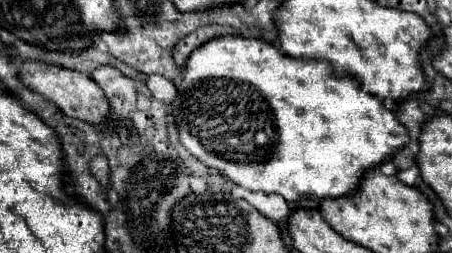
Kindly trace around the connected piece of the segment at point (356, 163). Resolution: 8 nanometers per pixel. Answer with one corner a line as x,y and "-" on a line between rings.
219,36
219,38
213,38
205,44
201,44
187,58
187,64
181,72
179,82
175,82
175,86
177,86
177,98
171,102
171,112
173,112
173,118
175,118
175,126
179,130
181,146
187,152
191,152
197,160
201,160
205,166
215,168
219,174
223,174
231,182
243,186
245,190
265,192
265,194
281,194
289,204
297,202
297,200
303,200
303,198
323,200
323,198
339,198
339,196
351,194
359,186
359,176
367,168
373,168
373,166
381,164
397,148
401,148
403,144
409,142
407,130
395,120
393,112
387,110
373,94
361,90
361,86
357,86
357,82
353,78
349,78
349,76
337,78
337,76
333,76
331,66
327,62
295,60
295,58
283,54
273,44
269,44
265,40
259,40
259,38
253,38
253,36
251,38
245,38
245,36

